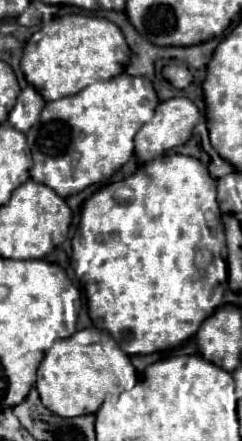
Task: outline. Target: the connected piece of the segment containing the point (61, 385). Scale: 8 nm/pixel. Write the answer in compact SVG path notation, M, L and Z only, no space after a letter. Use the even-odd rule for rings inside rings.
M97 327L81 329L75 335L55 341L37 369L37 391L47 409L59 417L97 413L107 395L117 395L137 383L137 371L129 355L119 349L107 331Z

